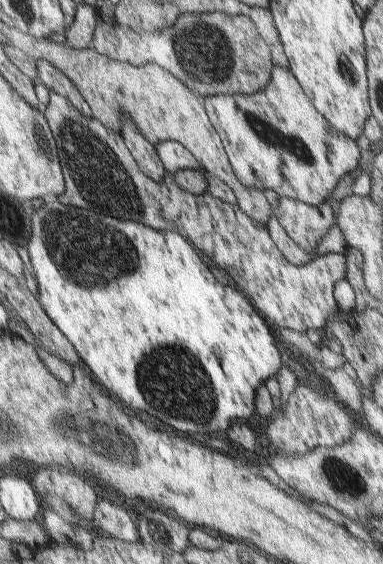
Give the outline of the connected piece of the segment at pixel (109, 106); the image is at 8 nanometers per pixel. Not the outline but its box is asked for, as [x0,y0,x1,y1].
[24,37,274,225]

